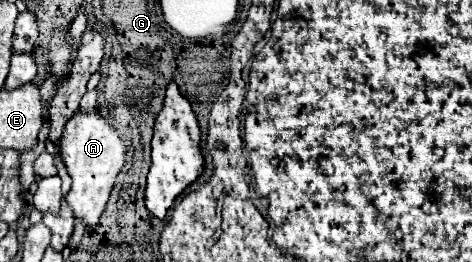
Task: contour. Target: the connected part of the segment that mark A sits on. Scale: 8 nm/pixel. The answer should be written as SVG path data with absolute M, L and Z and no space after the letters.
M98 110L76 112L68 120L60 138L60 156L68 168L68 174L72 176L72 188L66 194L66 200L72 206L76 220L82 220L84 224L96 224L126 160L126 142L122 140L122 134L108 124Z

